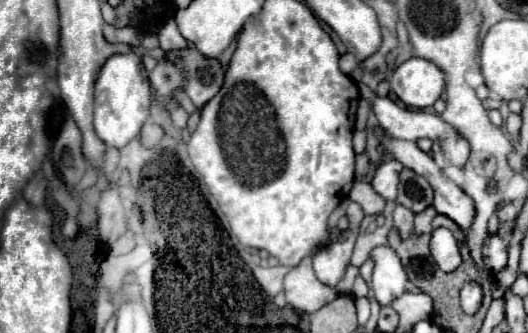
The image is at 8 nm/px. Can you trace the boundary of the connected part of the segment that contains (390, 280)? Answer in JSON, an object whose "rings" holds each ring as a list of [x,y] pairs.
{"rings":[[[388,245],[374,247],[370,251],[370,259],[374,261],[372,273],[372,289],[374,297],[380,305],[392,303],[392,299],[400,297],[406,291],[406,271],[400,263],[400,257]]]}

